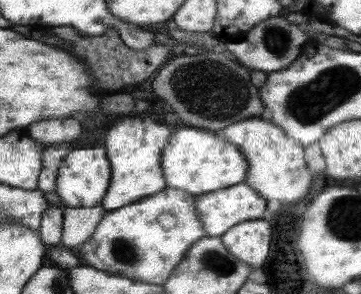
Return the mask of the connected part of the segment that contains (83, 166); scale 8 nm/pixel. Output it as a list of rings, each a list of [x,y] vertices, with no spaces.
[[[78,148],[65,157],[56,181],[56,193],[63,207],[91,208],[104,202],[112,182],[111,161],[105,150],[107,148]]]

